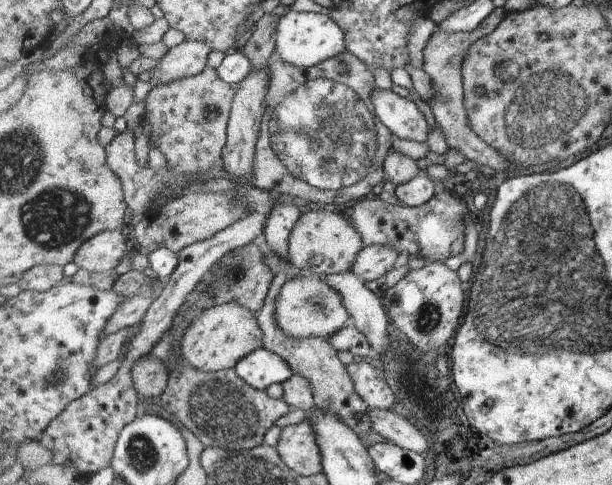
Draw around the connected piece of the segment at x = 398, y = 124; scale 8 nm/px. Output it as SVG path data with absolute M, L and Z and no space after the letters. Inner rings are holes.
M380 88L370 93L370 100L374 112L395 138L426 142L428 123L413 101L401 97L392 90L383 91Z

